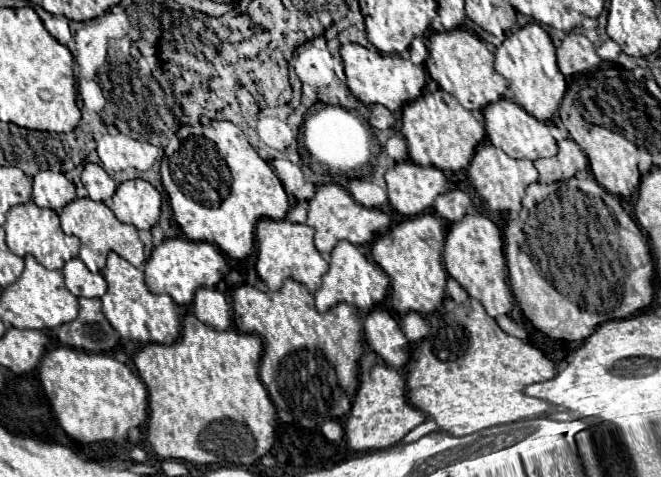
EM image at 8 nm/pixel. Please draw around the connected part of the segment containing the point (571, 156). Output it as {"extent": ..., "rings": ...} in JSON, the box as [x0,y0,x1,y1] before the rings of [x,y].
{"extent":[534,139,589,183],"rings":[[[573,139],[559,141],[557,145],[558,153],[556,156],[534,161],[541,183],[566,181],[575,176],[577,171],[585,171],[587,169],[589,159]]]}

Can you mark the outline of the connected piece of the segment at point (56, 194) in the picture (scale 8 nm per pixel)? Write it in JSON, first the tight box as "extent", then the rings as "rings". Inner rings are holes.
{"extent":[33,171,75,213],"rings":[[[39,171],[33,177],[33,201],[39,207],[47,207],[59,213],[75,197],[75,185],[63,173]]]}

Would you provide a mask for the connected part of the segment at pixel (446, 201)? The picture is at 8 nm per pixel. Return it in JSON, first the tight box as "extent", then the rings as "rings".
{"extent":[433,189,471,223],"rings":[[[457,189],[457,191],[449,191],[449,193],[443,193],[441,197],[437,197],[433,209],[435,209],[435,213],[439,213],[445,221],[455,223],[455,221],[461,221],[461,219],[465,217],[469,205],[471,205],[469,195]]]}

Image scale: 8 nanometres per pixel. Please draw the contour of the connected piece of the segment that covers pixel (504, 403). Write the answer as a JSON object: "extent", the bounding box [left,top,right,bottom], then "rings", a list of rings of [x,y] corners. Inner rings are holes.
{"extent":[407,299,555,437],"rings":[[[469,299],[461,305],[445,301],[443,307],[431,317],[431,333],[419,343],[419,357],[407,375],[407,399],[415,409],[431,417],[443,431],[461,437],[487,427],[533,419],[547,413],[549,403],[529,397],[525,387],[551,377],[555,377],[555,365],[537,347],[503,333],[479,301]]]}

